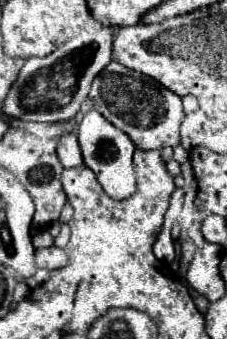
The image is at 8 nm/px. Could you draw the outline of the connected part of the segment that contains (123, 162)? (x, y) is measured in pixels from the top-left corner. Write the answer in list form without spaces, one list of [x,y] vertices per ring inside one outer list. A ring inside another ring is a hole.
[[[92,109],[78,123],[78,141],[80,141],[84,165],[90,167],[96,173],[96,179],[100,181],[100,185],[104,187],[104,191],[106,191],[108,197],[112,197],[116,201],[122,201],[122,199],[134,195],[136,185],[138,185],[136,183],[134,161],[132,161],[136,145],[134,145],[134,141],[124,131],[120,131],[118,127],[114,127],[96,109]]]

